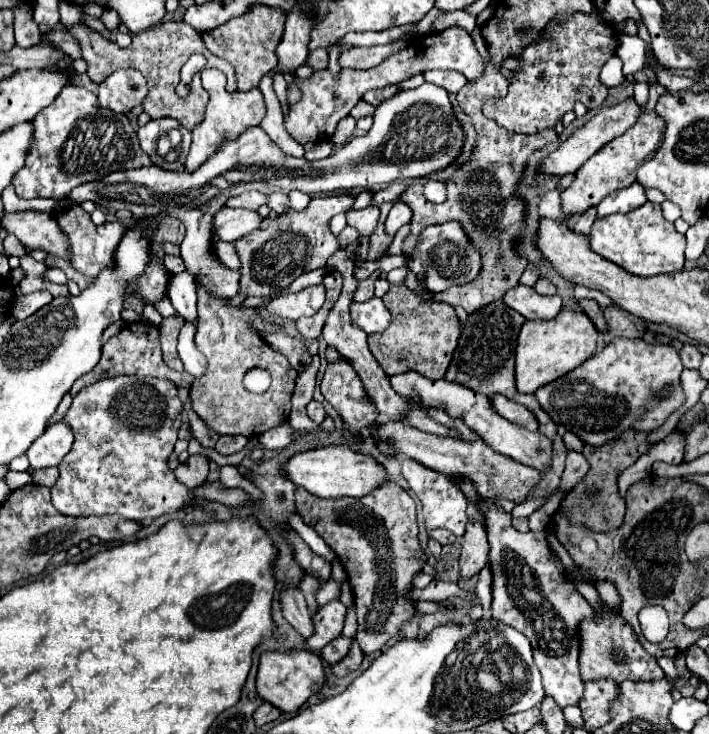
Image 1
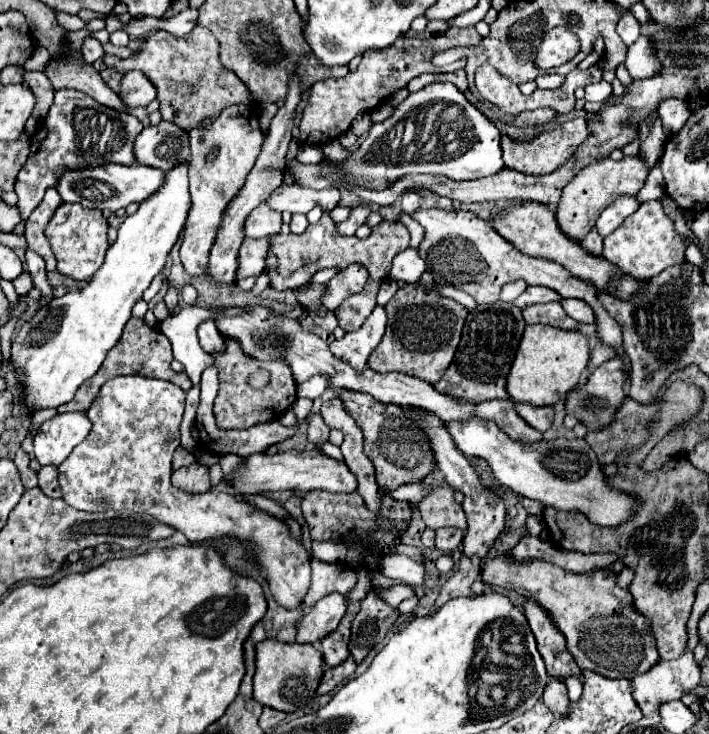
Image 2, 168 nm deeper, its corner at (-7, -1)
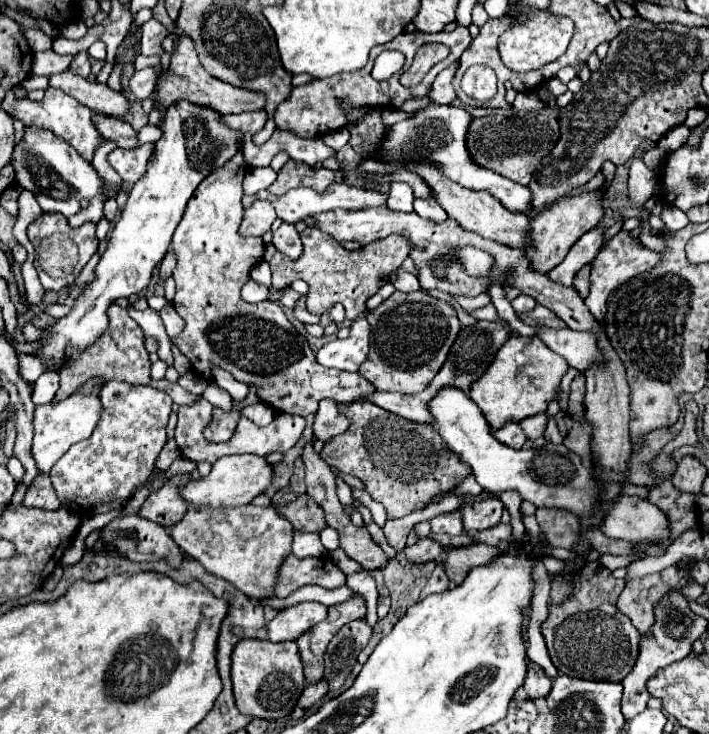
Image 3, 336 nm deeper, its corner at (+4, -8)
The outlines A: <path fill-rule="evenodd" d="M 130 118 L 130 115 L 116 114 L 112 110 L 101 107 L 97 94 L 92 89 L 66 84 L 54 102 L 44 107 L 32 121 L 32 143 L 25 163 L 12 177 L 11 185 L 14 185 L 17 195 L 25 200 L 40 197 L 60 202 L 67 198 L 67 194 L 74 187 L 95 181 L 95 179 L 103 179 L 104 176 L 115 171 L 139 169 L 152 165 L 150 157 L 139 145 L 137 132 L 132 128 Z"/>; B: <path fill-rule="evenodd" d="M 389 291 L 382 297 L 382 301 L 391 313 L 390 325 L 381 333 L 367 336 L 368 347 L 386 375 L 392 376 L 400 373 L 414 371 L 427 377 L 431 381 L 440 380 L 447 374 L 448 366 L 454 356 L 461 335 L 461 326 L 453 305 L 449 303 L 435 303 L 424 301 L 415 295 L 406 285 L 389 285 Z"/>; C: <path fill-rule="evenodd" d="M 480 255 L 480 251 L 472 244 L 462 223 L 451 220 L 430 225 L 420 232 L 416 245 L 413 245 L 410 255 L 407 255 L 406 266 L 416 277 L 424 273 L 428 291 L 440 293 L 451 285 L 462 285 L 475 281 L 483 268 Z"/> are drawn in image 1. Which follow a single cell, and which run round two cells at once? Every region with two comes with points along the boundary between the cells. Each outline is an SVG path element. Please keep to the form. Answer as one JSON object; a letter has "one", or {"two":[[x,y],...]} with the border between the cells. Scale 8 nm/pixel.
{"A":"one","B":"one","C":"one"}

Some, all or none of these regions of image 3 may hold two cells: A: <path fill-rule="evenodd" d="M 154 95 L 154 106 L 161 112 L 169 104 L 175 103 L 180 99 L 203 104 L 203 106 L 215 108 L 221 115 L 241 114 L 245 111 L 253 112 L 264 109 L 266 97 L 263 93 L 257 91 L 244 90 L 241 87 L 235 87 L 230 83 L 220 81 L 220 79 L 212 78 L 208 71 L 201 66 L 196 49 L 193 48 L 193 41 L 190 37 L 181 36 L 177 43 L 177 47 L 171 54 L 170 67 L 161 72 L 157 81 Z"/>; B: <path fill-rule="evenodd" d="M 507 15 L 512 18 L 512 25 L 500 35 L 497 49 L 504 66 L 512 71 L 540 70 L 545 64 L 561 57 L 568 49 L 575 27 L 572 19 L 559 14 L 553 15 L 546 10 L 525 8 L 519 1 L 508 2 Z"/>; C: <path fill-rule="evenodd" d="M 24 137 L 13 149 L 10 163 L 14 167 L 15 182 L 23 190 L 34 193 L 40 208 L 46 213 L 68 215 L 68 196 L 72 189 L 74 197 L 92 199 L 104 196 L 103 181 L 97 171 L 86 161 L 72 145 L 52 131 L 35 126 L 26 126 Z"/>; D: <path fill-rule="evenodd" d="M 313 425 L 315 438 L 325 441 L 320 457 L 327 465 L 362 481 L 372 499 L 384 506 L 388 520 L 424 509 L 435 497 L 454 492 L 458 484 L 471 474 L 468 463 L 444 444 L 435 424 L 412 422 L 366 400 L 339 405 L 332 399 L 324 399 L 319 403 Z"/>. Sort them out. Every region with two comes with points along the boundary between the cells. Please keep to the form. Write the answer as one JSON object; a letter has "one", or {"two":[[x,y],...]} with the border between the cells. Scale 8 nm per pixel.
{"A":"one","B":"one","C":"one","D":{"two":[[340,405],[340,412],[349,421],[347,429],[342,433],[335,434],[325,442]]}}

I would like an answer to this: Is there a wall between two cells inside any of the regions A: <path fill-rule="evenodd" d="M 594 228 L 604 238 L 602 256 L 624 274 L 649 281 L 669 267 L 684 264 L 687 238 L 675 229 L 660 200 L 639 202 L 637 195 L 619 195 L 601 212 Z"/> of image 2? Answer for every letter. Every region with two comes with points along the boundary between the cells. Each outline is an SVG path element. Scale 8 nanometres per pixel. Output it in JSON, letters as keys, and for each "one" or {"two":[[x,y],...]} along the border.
{"A":{"two":[[641,203],[633,213],[627,216],[604,239]]}}

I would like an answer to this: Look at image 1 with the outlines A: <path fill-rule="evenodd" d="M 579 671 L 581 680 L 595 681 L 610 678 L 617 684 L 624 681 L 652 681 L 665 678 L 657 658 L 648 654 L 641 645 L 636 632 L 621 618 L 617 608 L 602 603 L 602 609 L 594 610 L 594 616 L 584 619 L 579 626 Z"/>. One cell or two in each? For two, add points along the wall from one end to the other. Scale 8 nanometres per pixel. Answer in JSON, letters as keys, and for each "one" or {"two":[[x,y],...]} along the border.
{"A":"one"}

